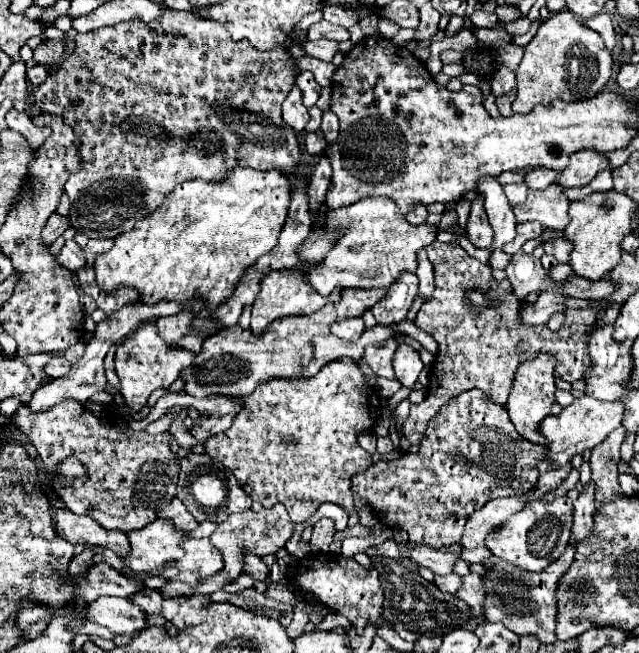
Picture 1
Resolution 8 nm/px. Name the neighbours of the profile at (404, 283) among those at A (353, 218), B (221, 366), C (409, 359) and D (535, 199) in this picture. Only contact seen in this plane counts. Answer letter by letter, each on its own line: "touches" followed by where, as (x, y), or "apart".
A: touches (398, 275)
B: touches (377, 299)
C: apart
D: apart

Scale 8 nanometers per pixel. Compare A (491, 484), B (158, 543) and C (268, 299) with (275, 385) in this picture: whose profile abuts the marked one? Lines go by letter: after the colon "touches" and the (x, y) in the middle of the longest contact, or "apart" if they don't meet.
A: touches (351, 476)
B: apart
C: apart

